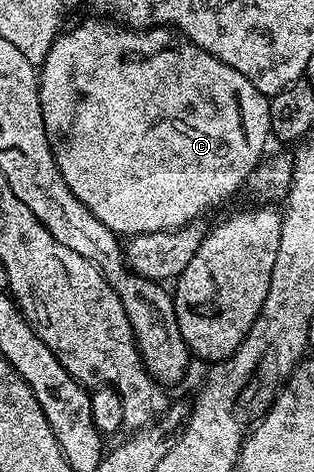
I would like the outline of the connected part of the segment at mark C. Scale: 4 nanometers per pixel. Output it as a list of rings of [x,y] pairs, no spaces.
[[[94,18],[78,24],[74,29],[63,31],[54,45],[48,50],[46,61],[40,65],[38,72],[38,97],[42,107],[42,117],[46,127],[46,137],[50,148],[54,151],[54,161],[68,182],[68,190],[76,194],[76,198],[92,212],[92,214],[108,226],[108,230],[117,232],[119,237],[129,238],[148,234],[149,232],[173,232],[185,224],[195,223],[209,208],[222,204],[238,187],[245,185],[251,172],[258,167],[267,151],[266,140],[270,135],[270,102],[263,96],[240,70],[232,70],[220,58],[211,52],[200,50],[192,41],[179,34],[169,26],[157,28],[131,28],[123,26],[110,18]]]

